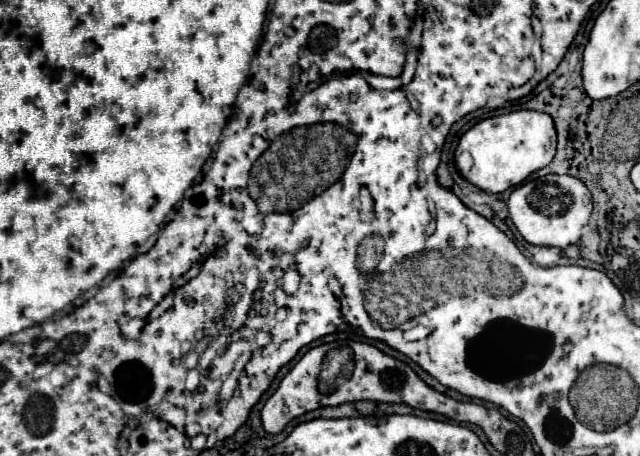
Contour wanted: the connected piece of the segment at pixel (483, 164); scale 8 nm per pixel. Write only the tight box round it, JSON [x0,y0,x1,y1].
[457,110,557,192]

